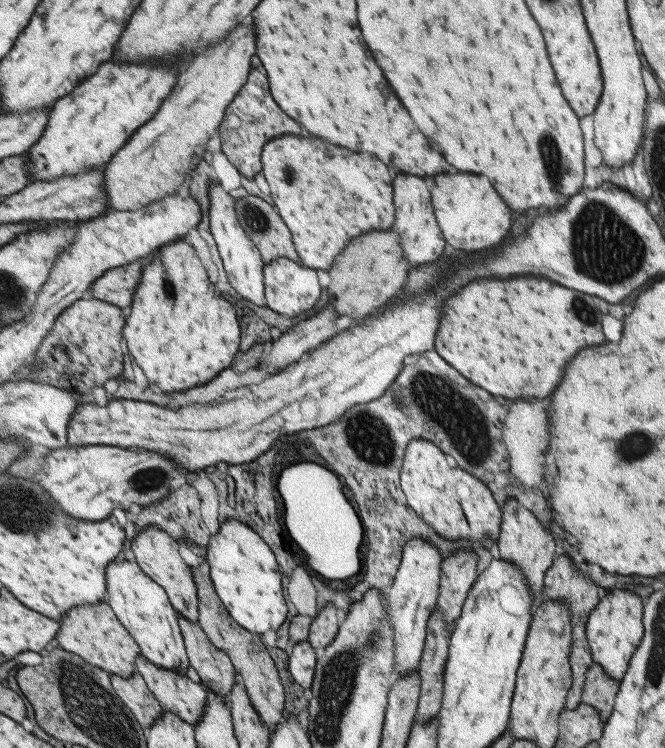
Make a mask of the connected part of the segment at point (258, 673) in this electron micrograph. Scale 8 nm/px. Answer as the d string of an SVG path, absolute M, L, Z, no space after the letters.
M201 562L197 566L193 566L192 573L198 600L198 625L206 634L208 641L229 657L236 672L235 682L240 683L248 691L249 700L257 714L260 715L261 722L265 726L270 726L270 729L274 728L279 724L279 718L283 712L283 686L279 684L273 660L269 658L265 646L259 642L259 636L255 636L255 633L239 626L228 614L227 608L216 594L210 578L208 562Z

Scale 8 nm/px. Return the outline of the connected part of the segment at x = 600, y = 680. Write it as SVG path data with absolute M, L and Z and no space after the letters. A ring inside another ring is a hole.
M599 664L588 668L585 677L584 690L581 693L581 703L592 706L596 711L601 724L612 713L620 681L612 679Z

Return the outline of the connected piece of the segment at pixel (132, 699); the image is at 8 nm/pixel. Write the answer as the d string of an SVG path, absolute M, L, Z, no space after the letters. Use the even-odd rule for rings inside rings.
M139 671L129 678L112 675L112 686L145 730L150 729L163 716L164 706L157 700Z

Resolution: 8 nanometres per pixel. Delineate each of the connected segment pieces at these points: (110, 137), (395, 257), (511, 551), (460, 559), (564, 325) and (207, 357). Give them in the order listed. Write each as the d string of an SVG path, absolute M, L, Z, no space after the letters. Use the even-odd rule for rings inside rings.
M109 60L101 65L97 74L90 76L82 82L71 94L64 95L50 110L50 121L45 129L44 136L29 149L28 170L31 181L54 180L62 176L74 176L83 174L98 166L105 167L112 158L127 144L141 127L145 126L161 108L161 105L169 98L175 84L175 74L179 70L177 66L139 66L122 60Z
M389 229L361 234L345 246L341 258L337 258L327 270L331 279L326 287L328 304L333 305L339 315L351 316L355 320L368 317L406 287L410 269L395 231Z
M510 498L502 505L504 506L503 521L501 522L500 537L497 538L499 559L510 562L521 569L528 582L529 590L532 591L532 597L538 605L541 603L541 591L545 588L547 570L552 566L555 540L549 530L545 530L545 528L541 528L541 524L537 524L537 520L535 520L535 516L531 516L531 512L527 514L527 508L523 508L523 504L521 512L519 512L517 499Z
M465 549L445 557L440 564L439 590L436 600L437 612L442 614L444 621L450 625L460 615L463 601L470 591L471 585L475 582L477 573L477 554L472 549Z
M523 276L523 278L507 278L507 280L475 280L469 282L469 286L465 286L465 290L461 290L461 294L453 294L453 298L449 298L449 302L445 302L445 310L441 310L441 330L437 330L437 346L433 349L451 368L455 368L461 376L465 376L471 384L487 390L489 394L495 396L503 396L503 398L545 398L553 392L553 388L559 384L563 370L567 366L567 362L585 346L593 346L593 344L601 344L603 332L601 332L601 316L605 314L607 304L601 298L595 296L585 296L577 290L569 290L563 288L559 284L553 284L545 278L535 278L535 276Z
M177 238L154 252L144 267L130 315L126 319L124 335L128 352L145 370L149 382L157 384L167 393L181 393L181 390L209 382L219 370L231 364L231 358L235 356L239 346L239 323L233 306L223 300L207 280L205 268L195 258L193 248Z

